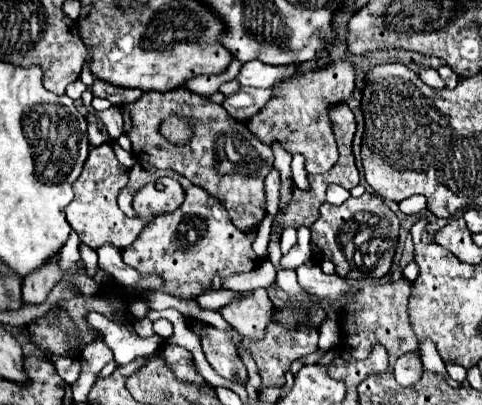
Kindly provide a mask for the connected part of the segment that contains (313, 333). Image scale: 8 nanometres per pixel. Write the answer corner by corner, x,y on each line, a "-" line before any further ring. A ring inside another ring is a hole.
272,322
264,340
252,342
242,338
242,344
254,356
260,374
262,388
284,384
284,372
288,366
312,352
318,350
318,330
316,328
294,328
286,330
280,324

